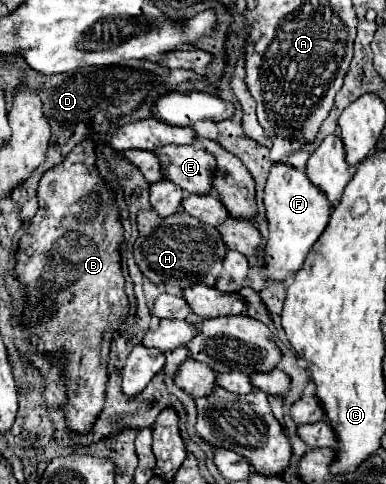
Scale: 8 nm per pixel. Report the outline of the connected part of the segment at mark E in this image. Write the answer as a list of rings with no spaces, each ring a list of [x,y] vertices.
[[[199,142],[187,146],[159,146],[153,150],[161,170],[175,186],[189,194],[211,194],[211,176],[215,176],[215,158]]]

